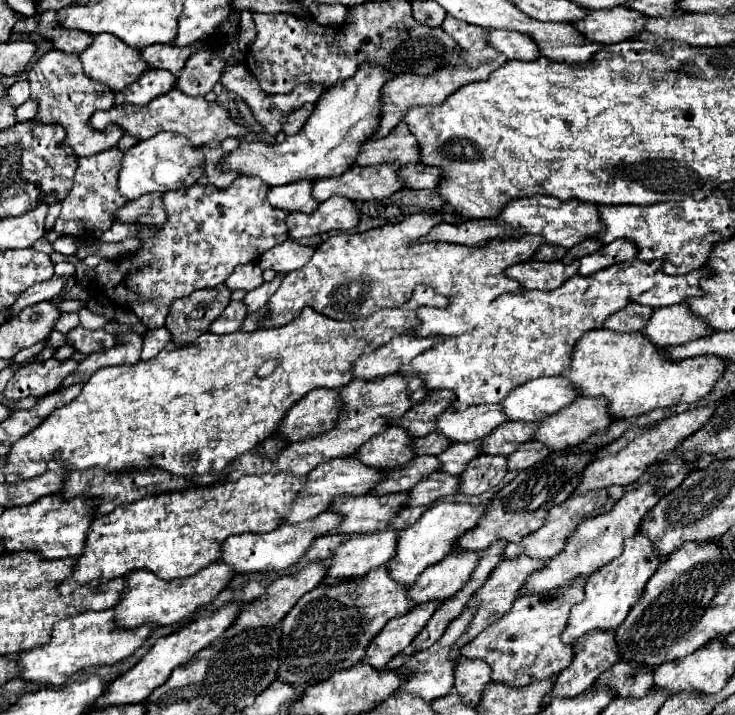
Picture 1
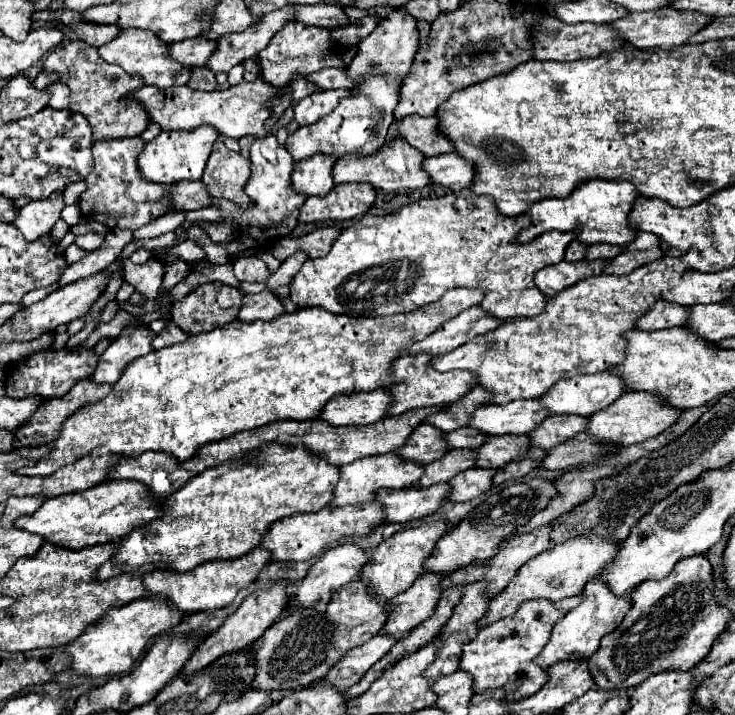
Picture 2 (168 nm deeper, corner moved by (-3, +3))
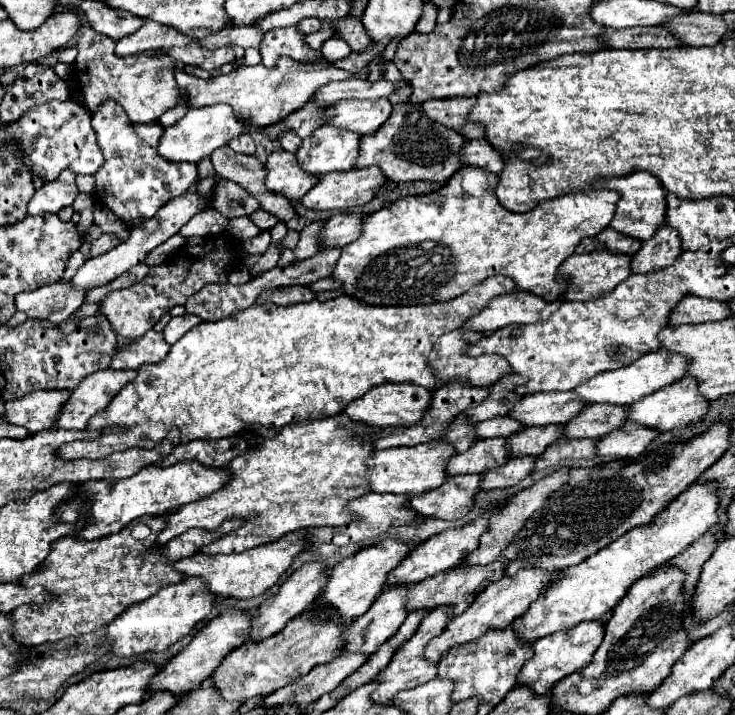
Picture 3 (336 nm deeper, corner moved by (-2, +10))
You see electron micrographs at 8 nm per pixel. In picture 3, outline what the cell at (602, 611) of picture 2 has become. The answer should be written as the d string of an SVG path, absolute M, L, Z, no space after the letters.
M586 621L568 631L558 631L558 633L552 633L548 637L534 641L532 643L534 657L530 657L524 663L524 667L518 675L518 685L526 685L526 687L530 685L534 695L546 695L554 687L556 681L560 681L568 673L574 673L574 671L586 667L586 663L592 659L594 651L602 643L602 633L604 633L604 625L600 621Z

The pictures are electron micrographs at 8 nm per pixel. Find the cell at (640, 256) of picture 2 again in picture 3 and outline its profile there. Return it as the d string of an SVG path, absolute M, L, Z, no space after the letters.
M660 227L658 233L642 243L642 249L632 257L634 273L652 273L672 265L682 253L682 239L674 227Z

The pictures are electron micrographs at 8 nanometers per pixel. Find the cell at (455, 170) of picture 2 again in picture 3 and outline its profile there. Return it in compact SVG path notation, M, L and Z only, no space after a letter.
M486 139L470 141L462 149L462 163L464 165L472 165L472 167L490 169L492 173L502 173L504 165L506 165L504 159L500 157L500 153L494 151L494 147Z

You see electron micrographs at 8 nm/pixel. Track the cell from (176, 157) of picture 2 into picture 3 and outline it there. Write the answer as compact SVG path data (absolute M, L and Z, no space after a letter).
M224 103L208 105L206 109L188 109L188 113L178 123L164 129L158 151L168 161L198 163L202 157L208 157L214 149L226 145L232 137L248 133L250 129L252 129L252 125L248 125L242 117L238 117L234 113L234 109L230 105L224 105Z

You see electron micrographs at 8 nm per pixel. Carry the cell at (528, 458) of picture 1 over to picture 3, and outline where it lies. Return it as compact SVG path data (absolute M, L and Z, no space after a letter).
M628 421L622 429L600 437L598 441L598 455L610 457L610 459L636 459L644 449L660 435L660 431L648 429L642 423Z

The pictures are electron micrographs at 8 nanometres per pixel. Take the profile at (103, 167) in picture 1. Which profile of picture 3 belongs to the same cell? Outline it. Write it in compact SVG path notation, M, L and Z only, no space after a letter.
M106 99L96 113L92 113L92 127L98 133L98 145L106 159L102 169L96 173L96 197L130 227L154 217L162 203L186 193L200 179L196 165L166 161L160 157L158 143L164 127L158 121L134 125L116 101Z

